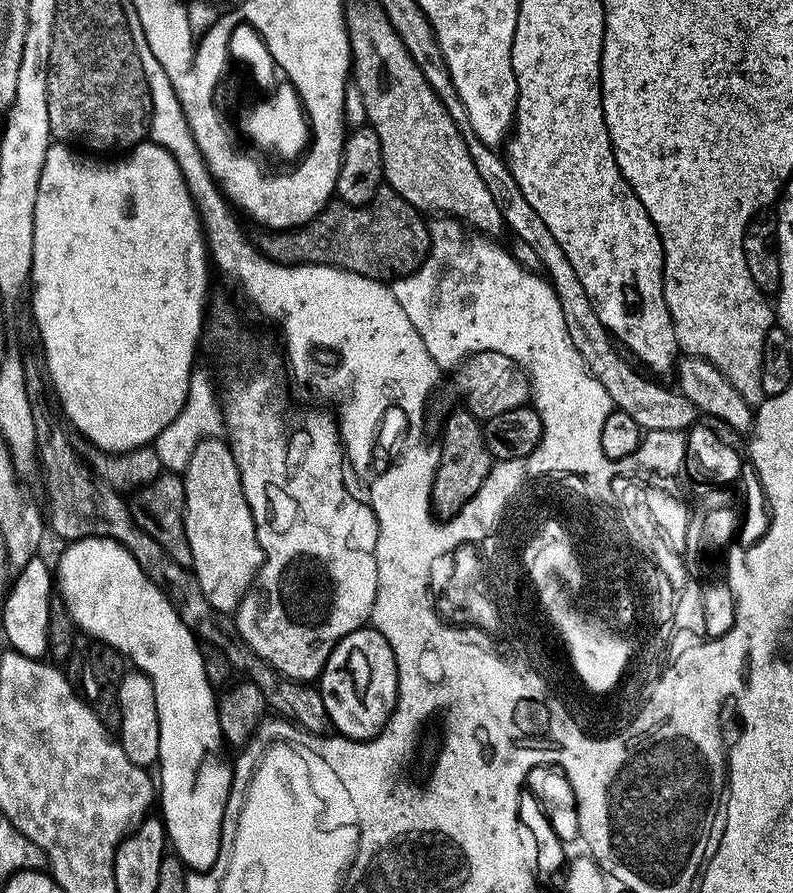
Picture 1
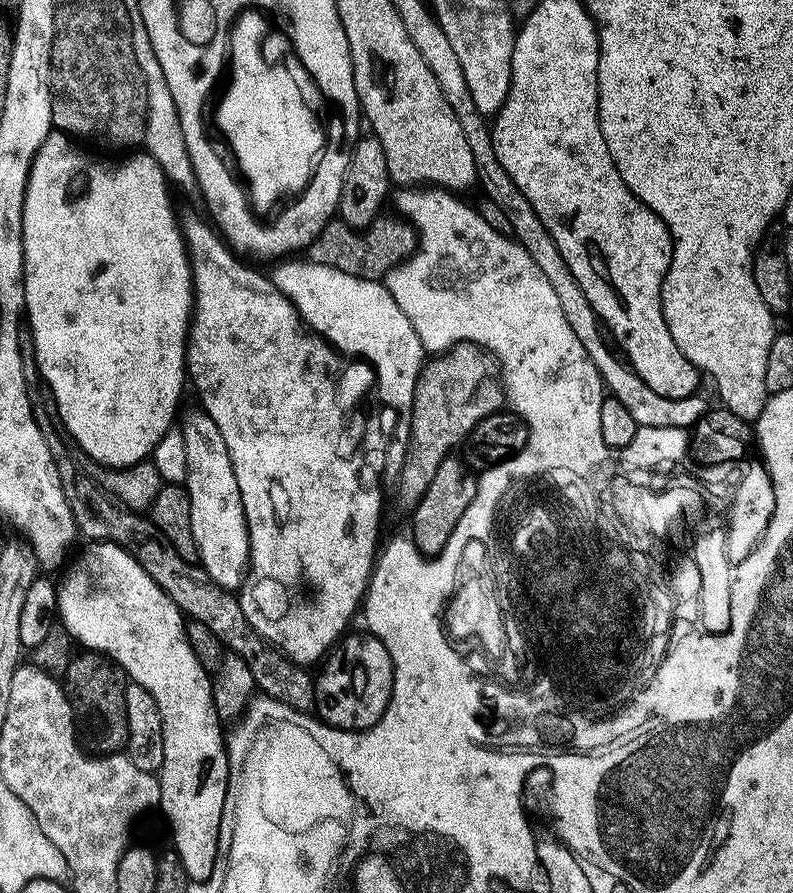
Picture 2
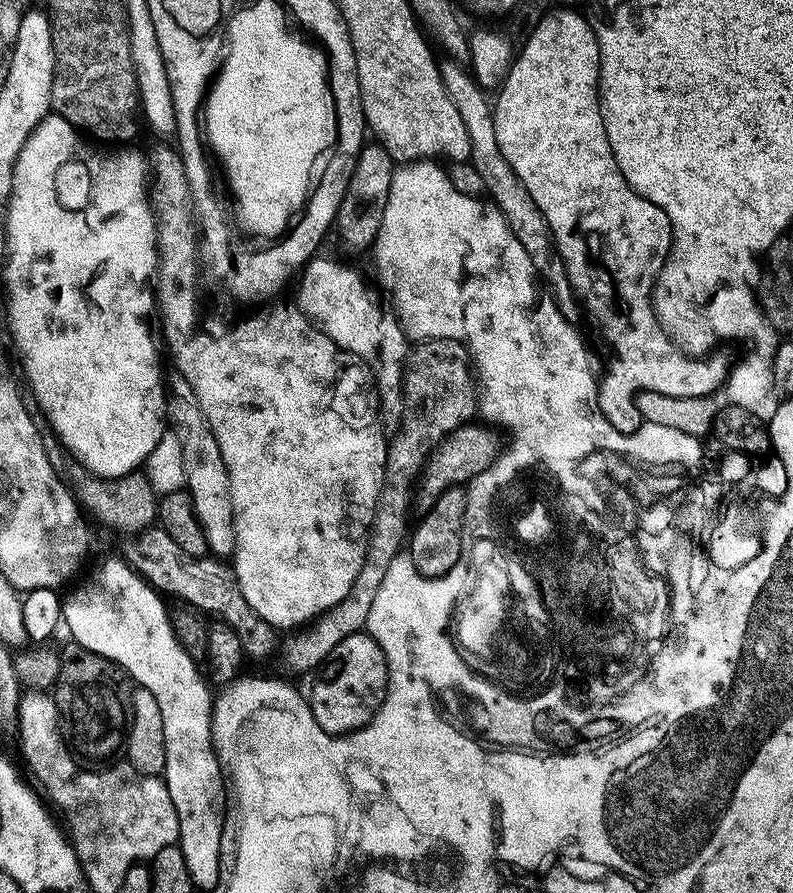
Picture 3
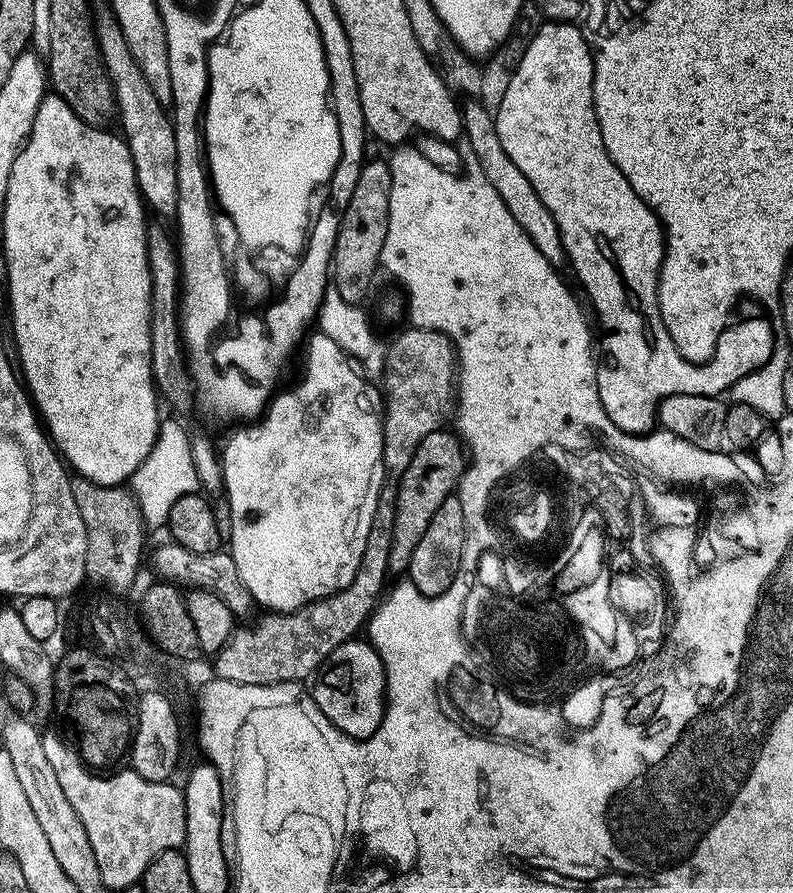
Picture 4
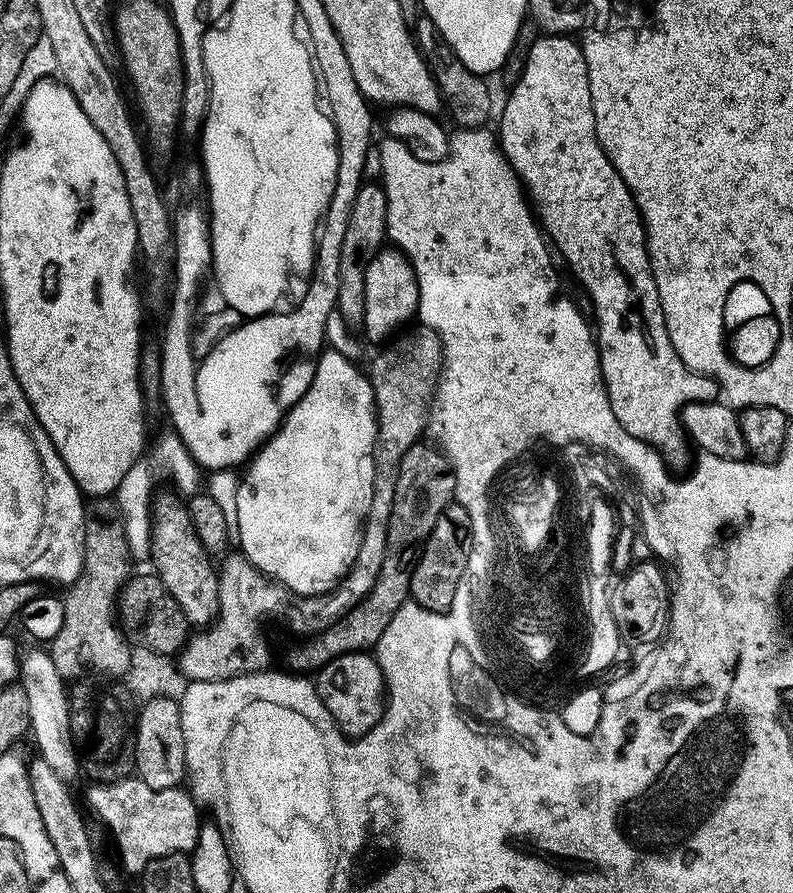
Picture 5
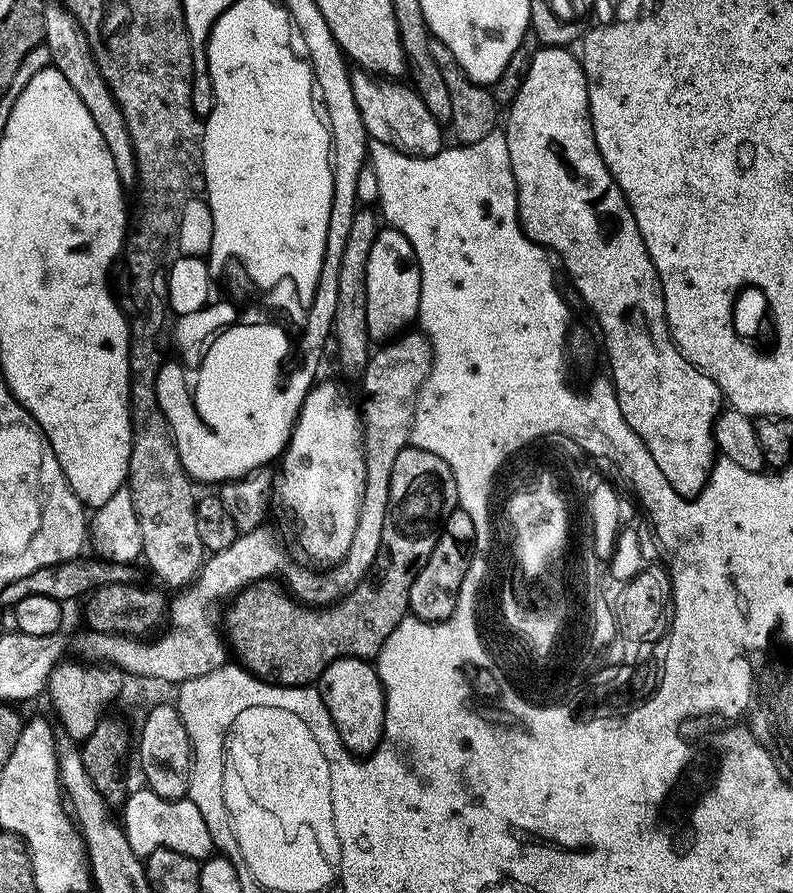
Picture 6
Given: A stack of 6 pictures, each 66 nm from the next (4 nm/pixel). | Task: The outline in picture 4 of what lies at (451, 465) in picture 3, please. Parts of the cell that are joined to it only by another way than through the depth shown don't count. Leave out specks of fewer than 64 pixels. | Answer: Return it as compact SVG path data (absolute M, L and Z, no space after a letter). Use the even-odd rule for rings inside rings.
M441 430L430 434L422 446L418 446L418 454L414 454L414 462L410 462L410 470L406 470L400 479L400 487L394 501L396 521L392 524L390 543L389 573L407 573L410 562L414 558L414 550L418 550L418 542L422 542L422 534L430 530L430 522L434 522L434 514L459 489L460 480L466 471L466 448L451 431Z

